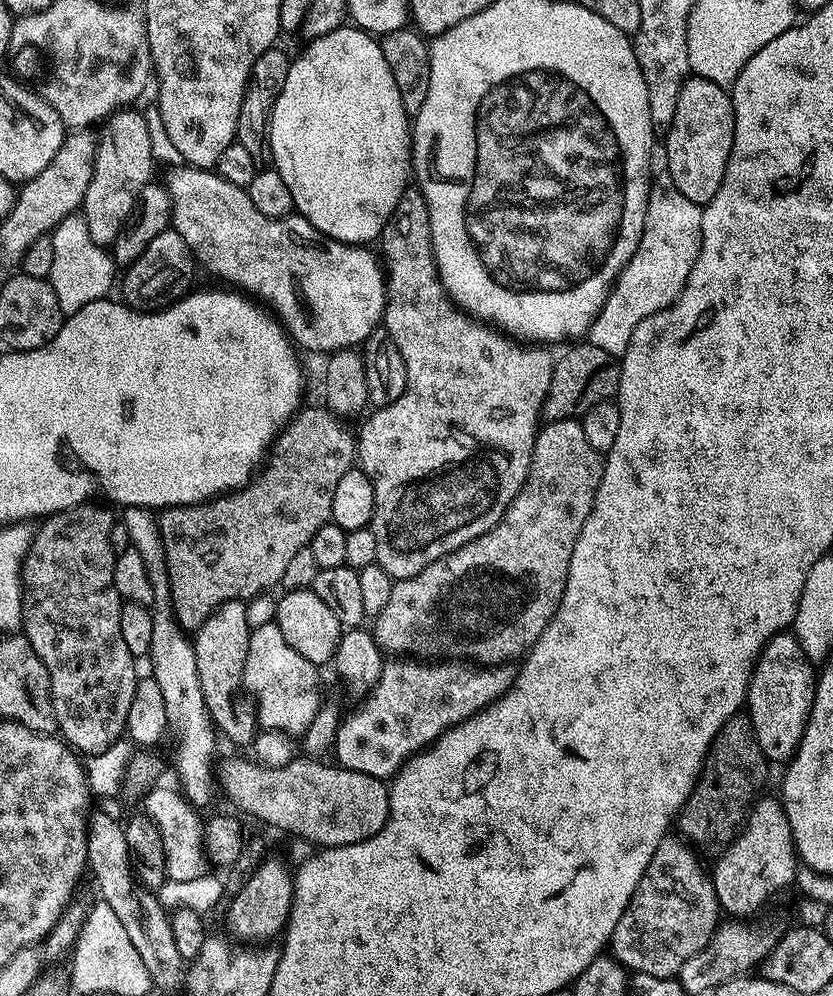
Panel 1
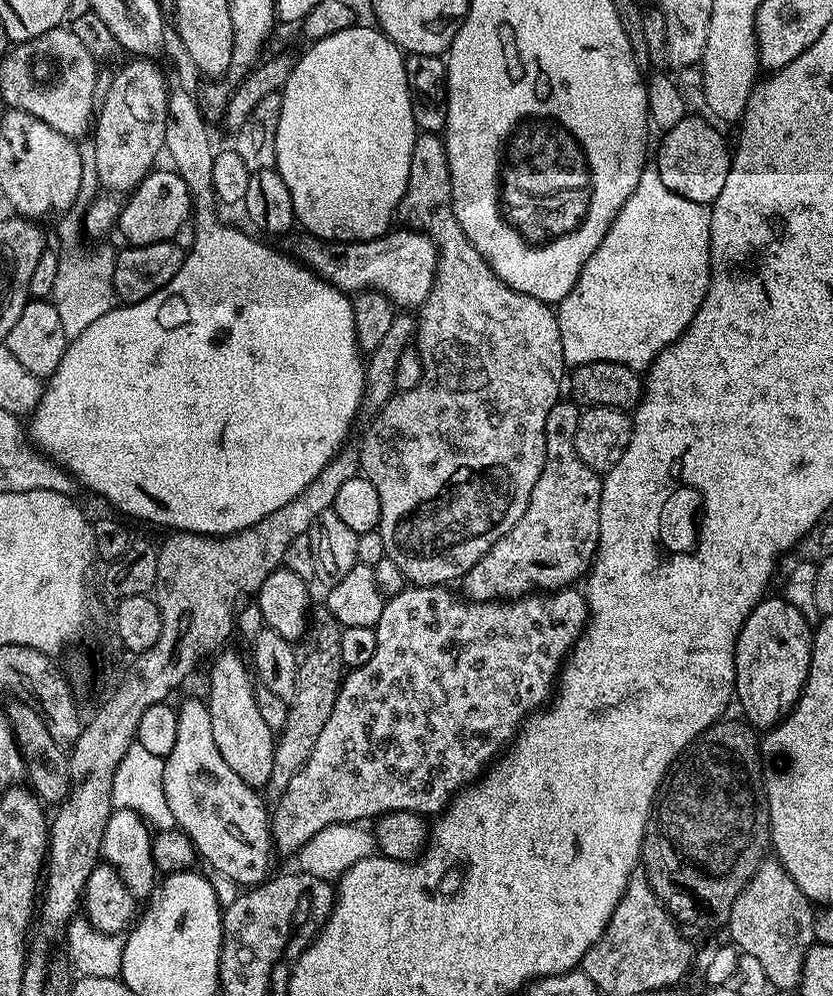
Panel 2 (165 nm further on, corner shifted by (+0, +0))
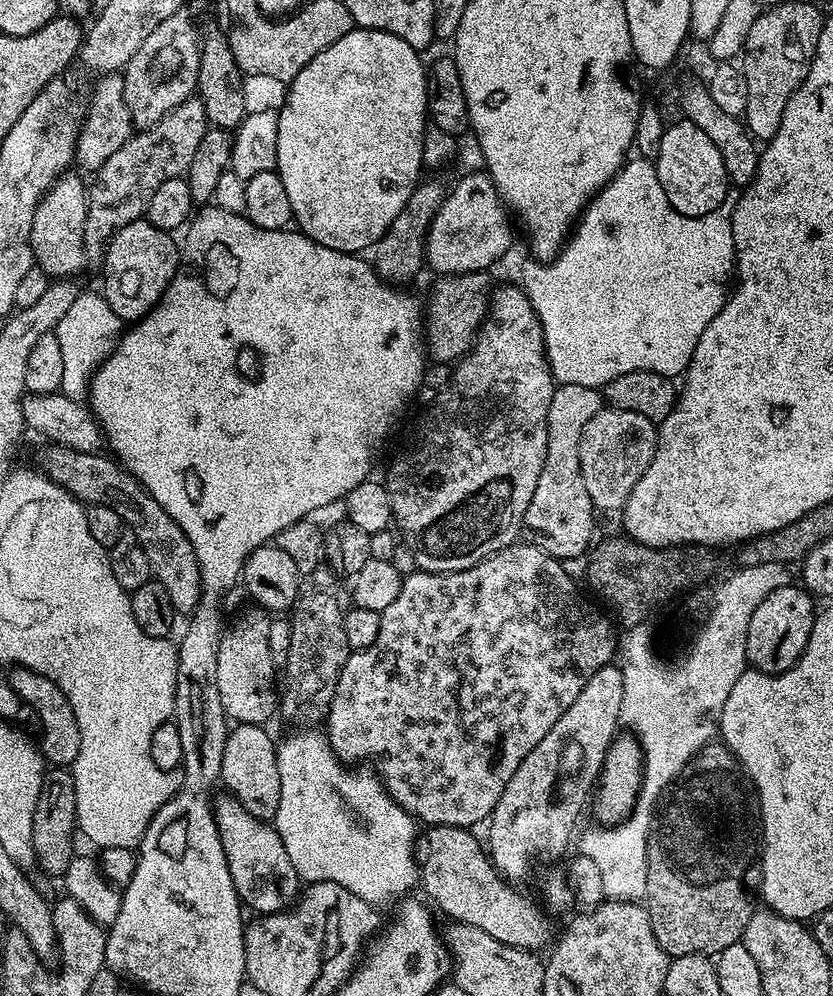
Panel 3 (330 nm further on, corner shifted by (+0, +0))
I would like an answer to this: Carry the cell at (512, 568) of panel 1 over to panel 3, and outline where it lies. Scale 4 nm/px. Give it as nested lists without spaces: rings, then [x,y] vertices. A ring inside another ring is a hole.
[[[562,384],[550,398],[550,414],[546,414],[546,458],[542,462],[542,474],[538,474],[538,486],[534,486],[534,498],[530,498],[528,512],[524,515],[524,528],[540,532],[540,548],[561,562],[569,562],[584,551],[587,553],[594,544],[592,535],[596,532],[598,510],[586,491],[586,482],[582,482],[580,443],[590,418],[603,407],[601,389],[590,386]]]

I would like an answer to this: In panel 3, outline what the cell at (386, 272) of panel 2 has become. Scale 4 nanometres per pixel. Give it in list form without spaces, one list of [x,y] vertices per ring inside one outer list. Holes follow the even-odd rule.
[[[479,171],[462,177],[450,188],[442,206],[434,214],[428,240],[424,244],[424,259],[427,267],[433,268],[433,273],[457,276],[491,269],[491,264],[498,263],[512,244],[509,209],[496,193],[487,171]]]

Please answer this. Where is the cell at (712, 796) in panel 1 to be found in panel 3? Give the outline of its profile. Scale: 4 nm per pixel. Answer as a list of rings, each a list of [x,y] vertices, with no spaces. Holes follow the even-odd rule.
[[[709,742],[706,747],[692,757],[692,761],[684,767],[678,779],[665,791],[658,801],[658,807],[654,813],[652,830],[648,833],[648,877],[646,878],[646,907],[648,917],[652,923],[654,936],[662,950],[670,958],[678,958],[684,955],[701,954],[705,956],[717,956],[725,949],[733,949],[744,937],[746,922],[750,922],[754,905],[744,889],[744,875],[748,867],[753,867],[754,857],[758,852],[758,808],[754,803],[754,788],[750,783],[740,759],[729,750],[723,742]]]

